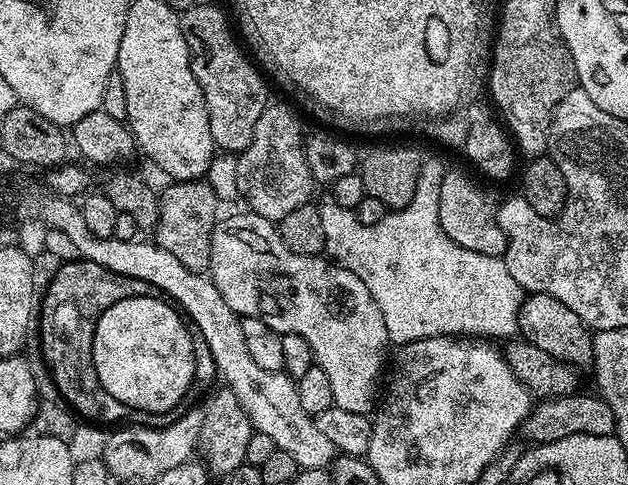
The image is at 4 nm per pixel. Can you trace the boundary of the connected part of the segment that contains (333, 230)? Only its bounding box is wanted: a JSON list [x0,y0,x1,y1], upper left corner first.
[319,158,527,345]

